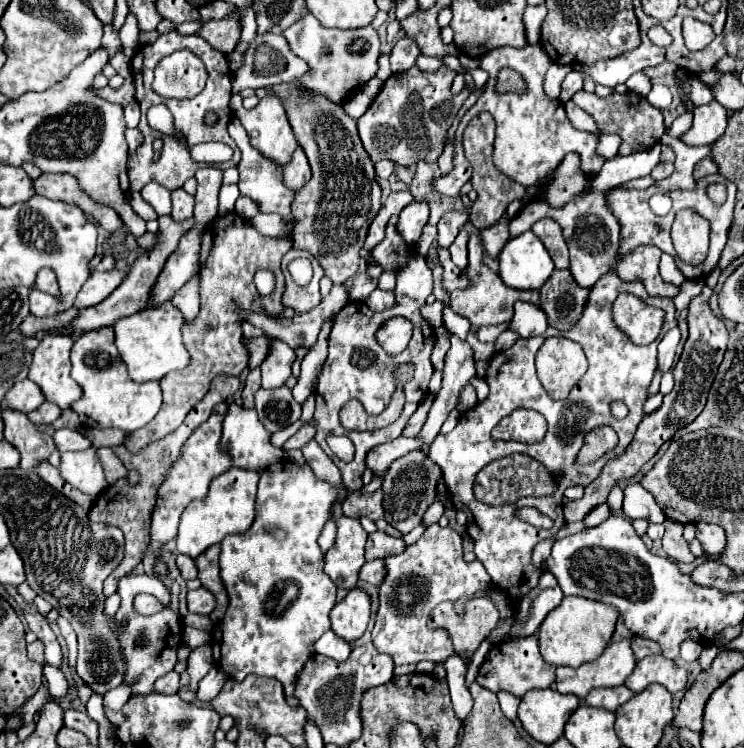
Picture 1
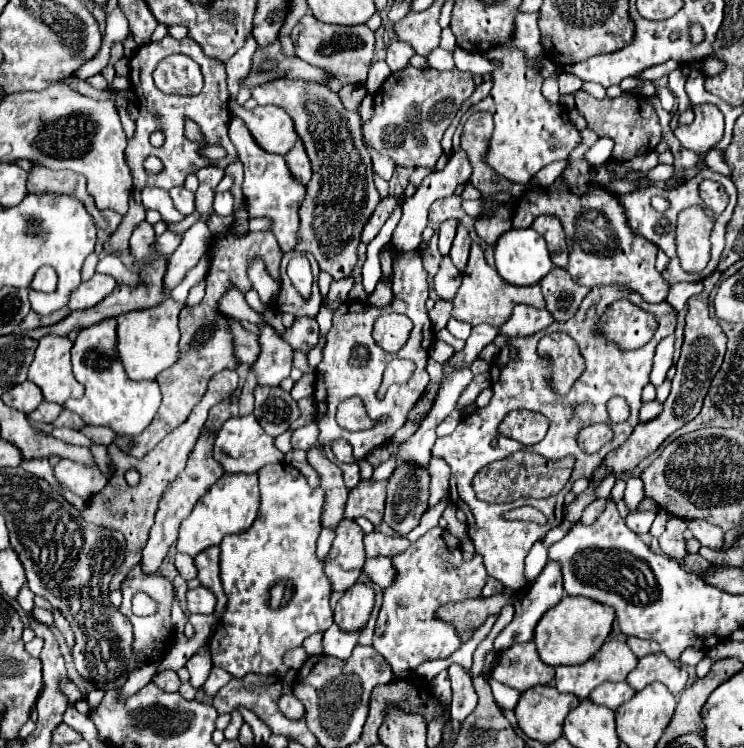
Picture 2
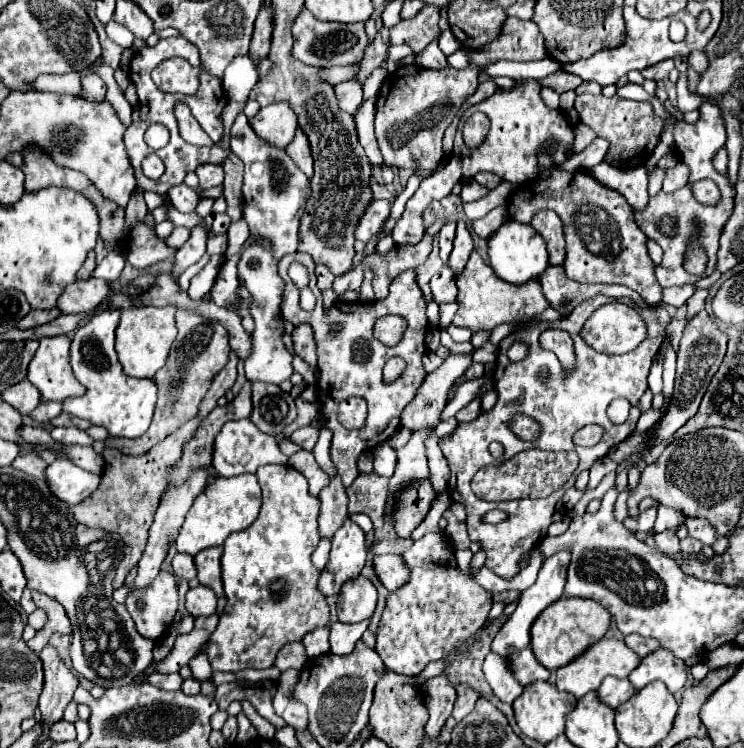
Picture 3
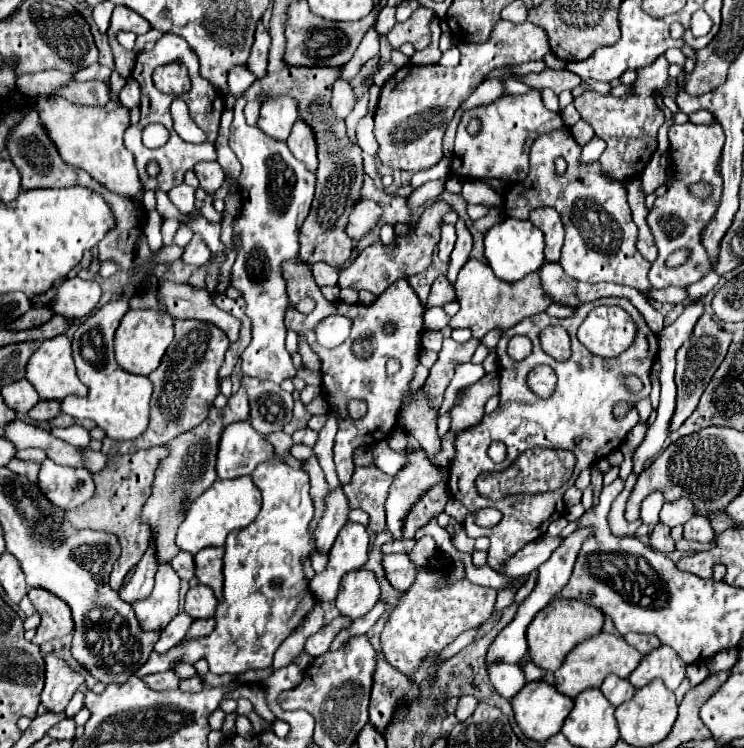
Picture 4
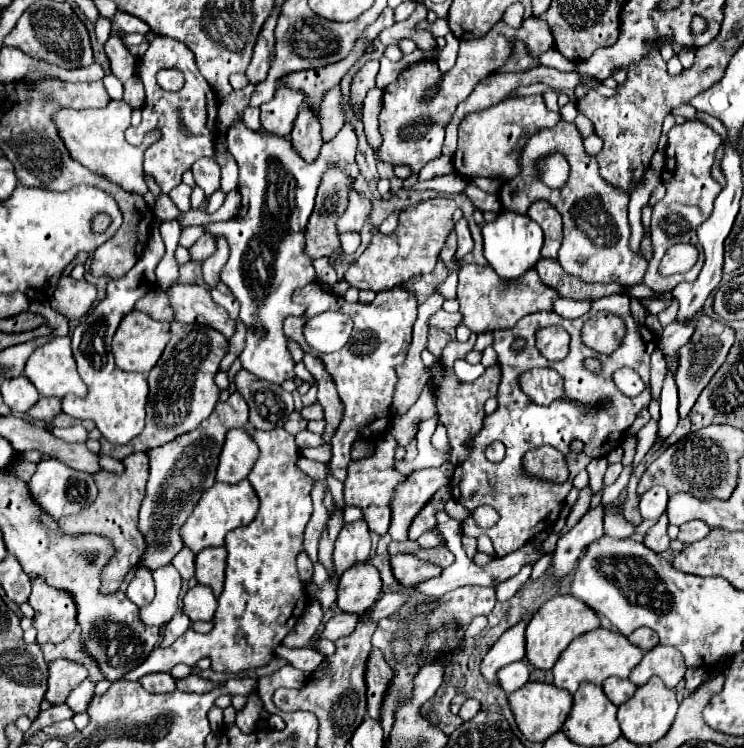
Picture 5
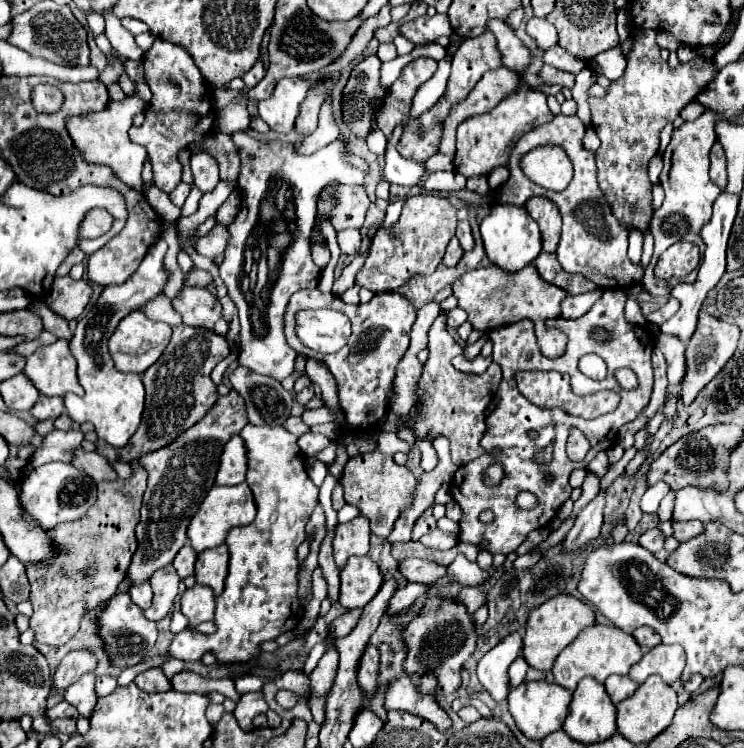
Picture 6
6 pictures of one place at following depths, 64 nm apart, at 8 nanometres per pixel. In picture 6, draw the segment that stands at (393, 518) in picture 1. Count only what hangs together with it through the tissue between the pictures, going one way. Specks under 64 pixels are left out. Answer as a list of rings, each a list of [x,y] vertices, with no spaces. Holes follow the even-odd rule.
[[[428,508],[428,510],[416,520],[414,532],[412,532],[412,540],[420,540],[420,536],[424,536],[424,534],[428,534],[428,532],[432,532],[432,530],[436,530],[436,518],[432,516],[432,508]]]

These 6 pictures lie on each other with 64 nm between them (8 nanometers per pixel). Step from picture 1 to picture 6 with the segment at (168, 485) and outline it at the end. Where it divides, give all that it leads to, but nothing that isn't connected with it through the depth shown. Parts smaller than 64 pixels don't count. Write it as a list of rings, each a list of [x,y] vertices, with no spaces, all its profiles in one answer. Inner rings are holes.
[[[148,582],[140,584],[140,586],[132,586],[130,588],[130,598],[136,606],[140,606],[142,610],[150,608],[150,600],[152,600],[152,588]]]

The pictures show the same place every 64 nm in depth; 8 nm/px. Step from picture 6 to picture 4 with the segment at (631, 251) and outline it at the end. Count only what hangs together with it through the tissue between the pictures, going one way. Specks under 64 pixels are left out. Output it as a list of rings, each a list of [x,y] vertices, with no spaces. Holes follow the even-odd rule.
[[[656,152],[648,166],[644,168],[644,172],[640,174],[640,192],[642,196],[648,196],[652,194],[658,186],[662,186],[666,182],[666,170],[660,166],[660,154]]]

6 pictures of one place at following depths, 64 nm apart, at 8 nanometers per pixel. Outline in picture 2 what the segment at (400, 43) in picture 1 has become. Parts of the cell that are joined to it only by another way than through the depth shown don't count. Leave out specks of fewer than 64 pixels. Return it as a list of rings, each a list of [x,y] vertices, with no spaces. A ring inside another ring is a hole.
[[[393,41],[389,45],[386,62],[394,73],[407,66],[414,54],[413,48],[407,42]]]

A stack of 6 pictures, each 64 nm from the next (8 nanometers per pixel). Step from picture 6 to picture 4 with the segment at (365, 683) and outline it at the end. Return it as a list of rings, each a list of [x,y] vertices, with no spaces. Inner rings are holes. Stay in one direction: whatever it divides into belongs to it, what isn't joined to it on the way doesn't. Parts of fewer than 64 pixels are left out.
[[[378,652],[370,694],[370,724],[384,732],[392,718],[392,712],[406,696],[418,698],[420,692],[416,686],[408,682],[408,678],[402,672],[396,672],[396,668],[392,668],[388,660],[384,660],[382,652]]]

